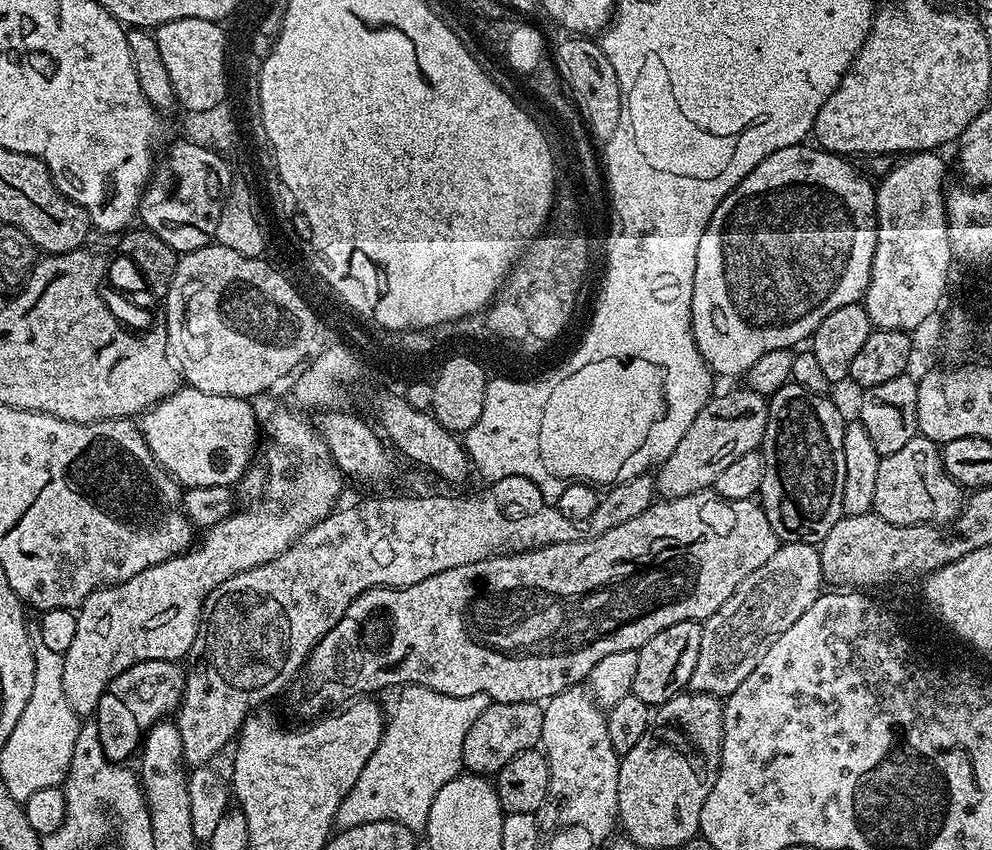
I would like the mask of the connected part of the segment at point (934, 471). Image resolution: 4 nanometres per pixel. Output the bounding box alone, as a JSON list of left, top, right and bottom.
[872,434,966,524]

